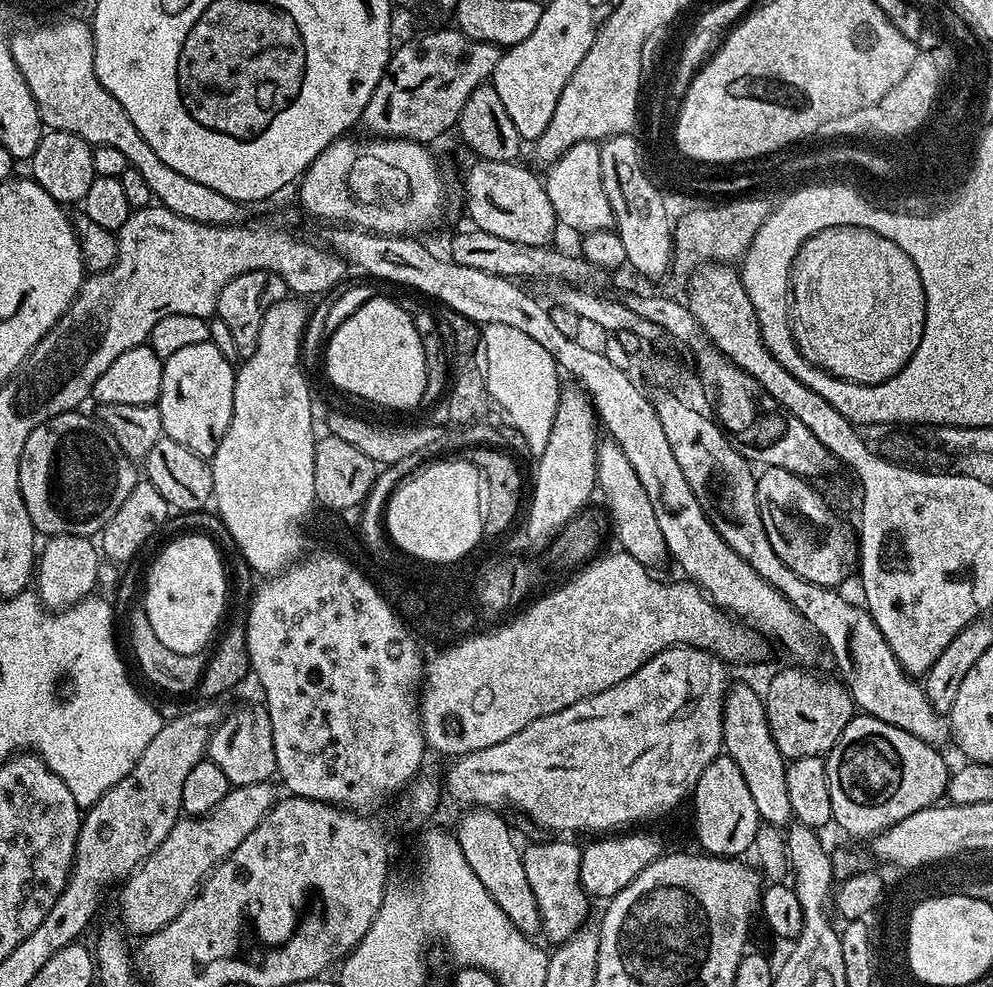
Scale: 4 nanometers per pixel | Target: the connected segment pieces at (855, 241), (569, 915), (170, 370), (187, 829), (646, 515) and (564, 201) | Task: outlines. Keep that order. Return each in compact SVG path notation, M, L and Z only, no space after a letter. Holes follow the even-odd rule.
M847 224L846 226L834 226L814 234L798 250L796 261L792 263L792 275L790 277L790 319L792 321L792 333L798 350L814 366L826 370L832 376L842 378L846 382L855 384L881 384L890 378L894 378L914 358L914 350L922 342L924 323L926 322L926 294L922 286L922 278L918 278L918 270L914 262L910 262L910 254L899 248L890 238L882 238L882 234L874 234L874 230L864 228L860 224Z
M568 838L548 839L552 840L525 847L522 855L526 866L526 882L530 882L530 890L534 890L534 902L538 902L540 932L546 939L553 940L553 945L559 946L589 923L590 897L580 884L581 845L571 844Z
M215 342L185 346L178 354L167 356L158 401L164 435L174 442L182 442L182 446L194 450L194 454L210 458L230 426L235 381L234 364L224 357L223 350Z
M271 783L251 784L241 788L229 787L226 798L207 816L181 818L170 830L170 834L144 859L139 868L123 881L120 892L120 920L125 933L133 932L137 938L162 930L188 905L203 885L207 875L216 865L238 850L246 834L262 822L262 818L278 799L278 793ZM124 923L124 924L123 924Z
M604 438L596 445L596 487L599 495L604 495L604 504L608 507L608 516L612 519L612 528L620 539L619 547L630 558L638 558L638 562L649 570L656 570L663 560L669 559L666 538L662 538L662 529L658 527L658 518L654 518L654 506L650 506L650 498L646 498L646 489L638 482L638 474L634 474L634 466L630 466L626 454L622 454L622 446L618 446L611 438Z
M597 141L578 142L570 146L570 150L562 153L557 160L547 169L548 176L543 177L546 186L546 194L550 194L550 206L554 206L554 214L561 225L573 228L577 234L586 232L597 232L612 228L615 222L614 212L611 210L610 201L603 189L602 163L600 155L600 144Z

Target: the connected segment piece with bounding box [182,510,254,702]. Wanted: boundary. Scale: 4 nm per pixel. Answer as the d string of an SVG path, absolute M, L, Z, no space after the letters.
M201 510L199 512L185 512L182 520L184 520L183 531L193 536L205 536L216 541L216 547L222 553L222 559L226 565L226 575L230 581L230 619L227 621L226 627L219 633L218 639L215 641L214 647L211 649L210 655L207 657L204 673L200 679L198 689L199 695L204 695L203 699L208 702L215 701L216 696L224 696L227 692L232 692L244 679L249 679L252 663L250 662L250 654L248 653L248 643L246 642L246 609L252 599L254 591L254 573L248 564L244 561L244 555L236 549L234 538L230 534L230 530L226 530L224 523L220 521L219 516L212 510Z

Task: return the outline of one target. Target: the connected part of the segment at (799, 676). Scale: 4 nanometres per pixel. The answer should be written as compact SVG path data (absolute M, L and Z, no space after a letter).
M791 666L776 672L763 693L764 709L774 746L791 762L798 758L823 757L838 742L854 715L852 695L839 679L827 680L807 667Z

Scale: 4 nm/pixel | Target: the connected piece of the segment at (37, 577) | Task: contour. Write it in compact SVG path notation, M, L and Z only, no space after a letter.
M78 534L47 537L39 549L34 569L34 591L39 596L40 603L49 610L63 610L93 595L101 562L101 553L89 537Z

